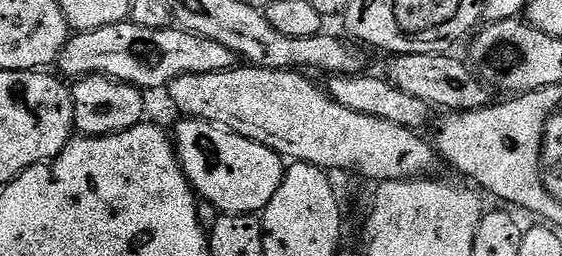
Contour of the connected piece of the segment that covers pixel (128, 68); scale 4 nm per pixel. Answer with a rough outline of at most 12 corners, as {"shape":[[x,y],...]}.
{"shape":[[127,20],[75,33],[56,66],[149,92],[233,70],[238,55],[181,28]]}

